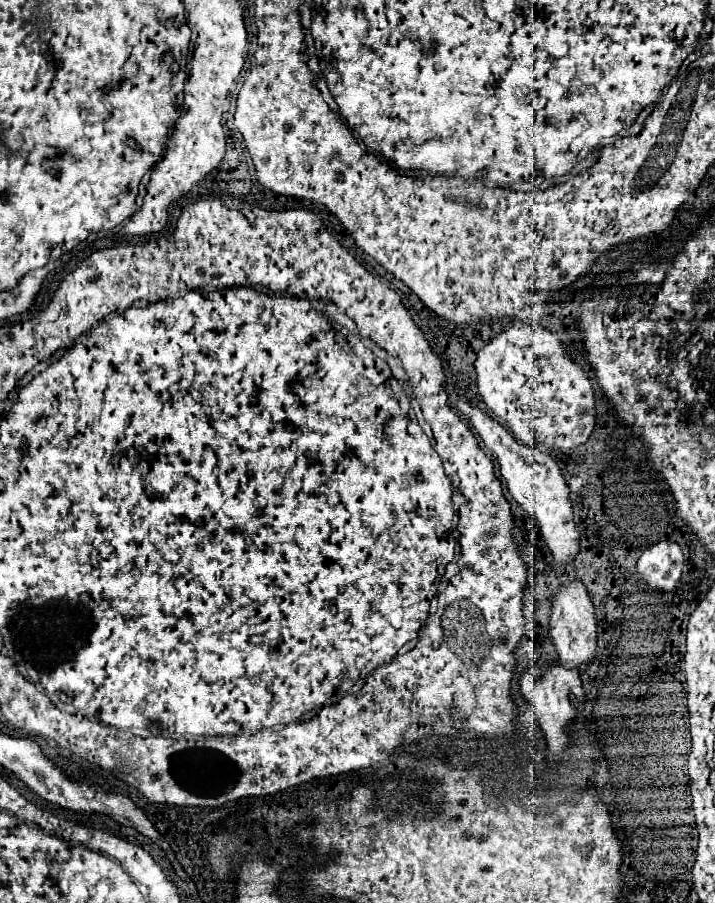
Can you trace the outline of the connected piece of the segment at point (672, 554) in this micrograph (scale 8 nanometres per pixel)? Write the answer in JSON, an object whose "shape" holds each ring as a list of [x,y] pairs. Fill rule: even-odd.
{"shape":[[[655,543],[647,547],[635,569],[639,577],[657,591],[673,591],[677,581],[681,579],[685,557],[677,543]]]}

